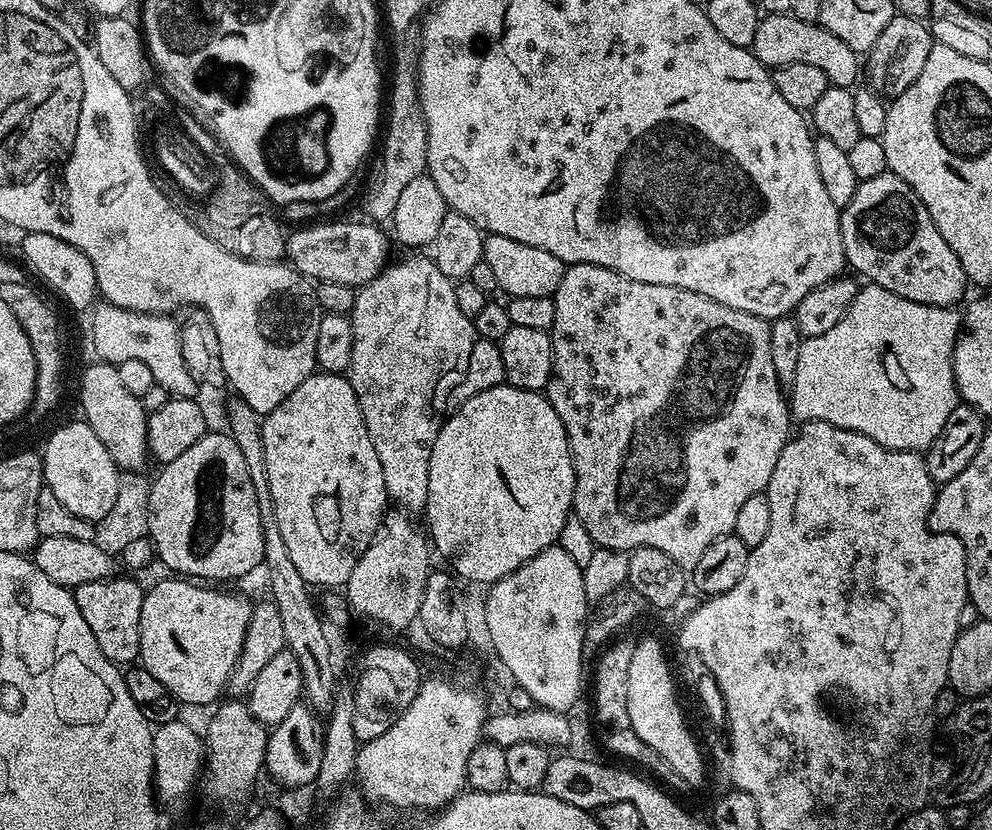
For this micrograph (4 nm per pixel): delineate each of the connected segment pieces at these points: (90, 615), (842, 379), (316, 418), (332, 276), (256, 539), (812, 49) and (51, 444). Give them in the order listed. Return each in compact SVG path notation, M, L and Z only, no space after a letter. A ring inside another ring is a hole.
M113 574L107 580L86 582L74 589L78 610L86 618L86 626L94 633L98 650L117 666L128 666L140 655L140 619L145 589L136 580L127 580L121 574Z
M865 283L857 291L854 302L842 314L838 326L826 330L826 334L807 337L801 343L798 350L798 366L796 373L790 385L790 412L793 417L797 416L797 421L807 422L810 420L821 420L830 422L836 428L845 428L851 432L862 434L874 442L878 442L884 448L893 448L894 450L906 450L907 452L923 453L938 437L944 433L946 418L958 403L958 393L956 391L956 379L952 369L952 350L956 345L956 337L962 330L962 316L955 307L939 308L938 306L926 306L918 302L910 302L890 290L882 290L882 286L877 284Z
M317 371L290 398L267 413L260 428L274 514L291 561L309 586L321 584L328 588L324 590L336 590L339 584L347 585L358 558L370 546L390 504L382 478L382 462L378 462L378 450L374 450L374 442L366 430L354 386L347 375Z
M336 218L331 222L312 222L297 227L300 228L297 232L289 231L286 236L286 260L297 272L313 282L338 282L359 289L369 284L389 263L389 233L384 233L380 229L383 227L372 222L359 224L356 220L340 219L344 218Z
M208 432L190 450L178 454L174 462L163 465L159 471L149 490L147 537L155 548L155 559L172 571L169 573L200 582L220 582L216 580L236 580L261 567L263 532L257 499L245 459L229 433Z
M768 14L763 17L754 34L754 42L750 49L753 56L764 63L769 69L779 68L781 64L806 62L806 66L818 66L822 74L826 74L829 85L837 88L852 88L856 79L862 76L862 60L842 38L830 34L818 22L802 22L791 14Z
M87 422L80 424L64 424L44 444L42 459L44 462L44 483L70 510L70 514L78 514L78 518L86 518L100 522L114 507L117 498L121 469L116 467L114 458L102 446L102 438L94 434Z

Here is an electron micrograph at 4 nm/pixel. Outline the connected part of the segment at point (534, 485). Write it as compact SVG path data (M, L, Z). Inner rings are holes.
M505 382L499 384L496 388L490 390L482 390L478 394L474 394L470 399L463 401L459 405L460 408L456 413L449 415L447 419L440 425L440 433L438 438L434 442L434 446L430 450L430 478L428 479L428 507L426 509L426 517L428 516L428 528L426 524L426 532L430 537L431 547L445 560L447 567L451 569L453 573L461 581L469 580L472 584L484 584L484 586L491 586L502 578L506 578L512 571L518 570L527 560L534 558L535 555L539 554L540 551L546 550L548 547L555 545L559 541L560 535L562 534L562 526L568 521L570 513L573 511L572 499L574 498L574 466L572 465L572 451L568 449L568 439L566 438L566 430L562 426L562 422L558 418L558 414L554 410L554 406L550 406L547 395L541 394L540 392L531 392L530 390L522 390L521 388L514 388L511 384Z

